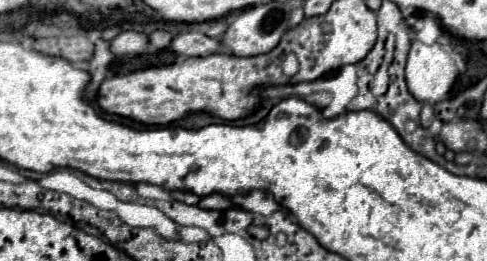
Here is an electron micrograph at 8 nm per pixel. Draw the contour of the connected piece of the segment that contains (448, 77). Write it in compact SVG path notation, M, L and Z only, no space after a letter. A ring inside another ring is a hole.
M412 40L406 64L406 84L416 100L426 100L430 104L444 100L456 76L456 64L450 52L442 50L438 44L428 46Z

